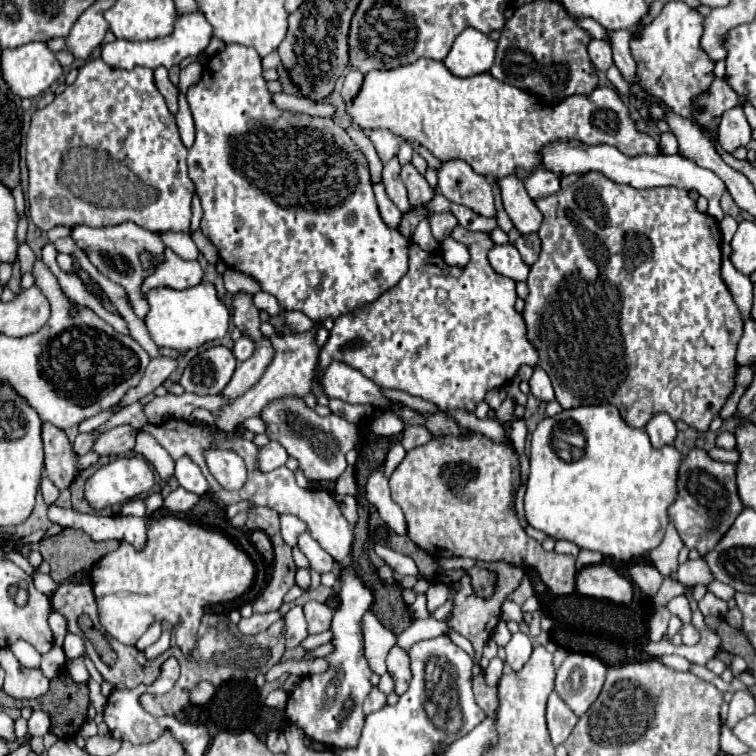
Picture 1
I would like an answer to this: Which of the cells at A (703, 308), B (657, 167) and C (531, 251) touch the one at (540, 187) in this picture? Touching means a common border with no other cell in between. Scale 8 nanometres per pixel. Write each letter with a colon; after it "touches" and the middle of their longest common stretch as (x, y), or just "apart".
A: touches (552, 193)
B: touches (550, 171)
C: apart

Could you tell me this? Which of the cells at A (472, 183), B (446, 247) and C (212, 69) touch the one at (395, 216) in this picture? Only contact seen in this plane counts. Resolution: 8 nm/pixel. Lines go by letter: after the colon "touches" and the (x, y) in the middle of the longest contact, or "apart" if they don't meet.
A: apart
B: apart
C: touches (379, 210)

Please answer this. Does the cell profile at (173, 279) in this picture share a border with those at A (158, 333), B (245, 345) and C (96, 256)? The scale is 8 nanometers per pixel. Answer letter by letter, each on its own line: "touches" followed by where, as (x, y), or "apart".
A: touches (174, 288)
B: apart
C: touches (152, 272)

